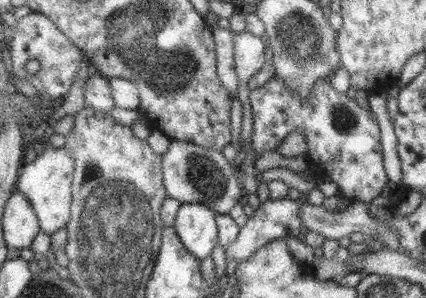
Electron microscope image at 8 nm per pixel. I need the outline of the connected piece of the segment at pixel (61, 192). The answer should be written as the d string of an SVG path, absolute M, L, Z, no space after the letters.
M50 145L43 151L43 154L30 164L24 164L19 181L19 190L23 191L32 200L36 211L39 213L39 219L43 231L50 236L60 229L68 226L70 220L70 207L72 207L75 179L75 158L71 156L68 148L57 148Z

